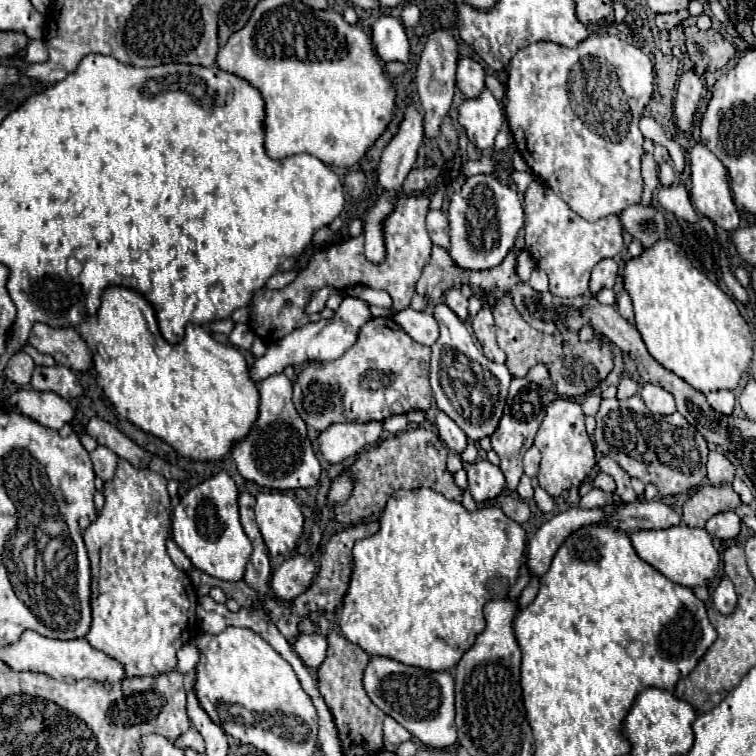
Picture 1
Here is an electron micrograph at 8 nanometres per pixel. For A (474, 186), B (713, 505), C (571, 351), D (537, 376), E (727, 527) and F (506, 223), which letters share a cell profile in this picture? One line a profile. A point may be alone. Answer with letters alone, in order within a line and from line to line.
A F
B
C
D
E

